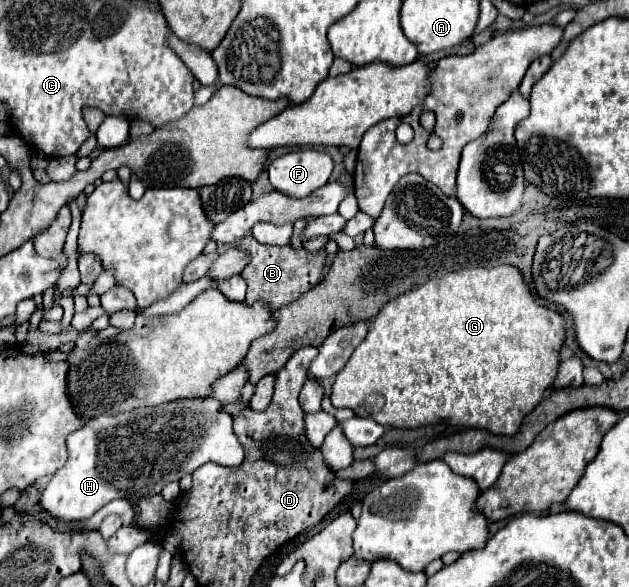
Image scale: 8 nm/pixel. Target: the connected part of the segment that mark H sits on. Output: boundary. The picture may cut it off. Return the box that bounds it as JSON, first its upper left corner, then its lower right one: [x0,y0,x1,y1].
[39,398,243,522]

